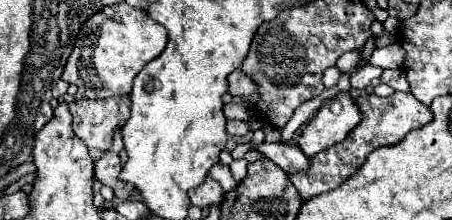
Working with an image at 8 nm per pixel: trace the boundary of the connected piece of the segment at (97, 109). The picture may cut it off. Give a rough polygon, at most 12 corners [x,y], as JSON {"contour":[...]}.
{"contour":[[130,96],[76,100],[74,132],[108,150],[130,116]]}

